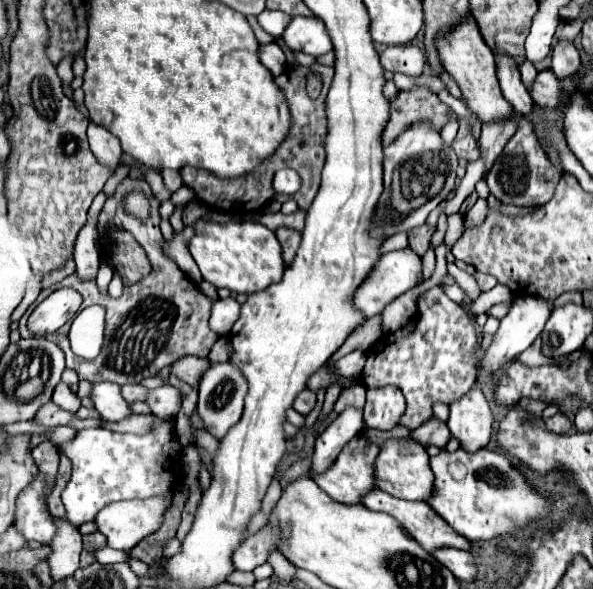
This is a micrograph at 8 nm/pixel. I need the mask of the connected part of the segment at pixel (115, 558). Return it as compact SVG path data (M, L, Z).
M102 546L102 548L94 548L90 550L94 554L94 558L100 562L100 564L114 564L114 562L126 562L128 560L128 552L122 552L122 550L114 550L110 546Z

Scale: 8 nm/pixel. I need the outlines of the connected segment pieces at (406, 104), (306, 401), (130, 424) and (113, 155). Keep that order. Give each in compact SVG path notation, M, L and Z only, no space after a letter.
M416 88L410 92L398 92L398 96L390 100L390 120L382 130L382 146L386 148L398 138L398 134L412 126L412 122L420 122L424 118L432 120L436 130L442 130L442 126L456 118L456 114L452 114L452 110L430 90Z
M304 388L298 396L296 396L296 400L294 400L294 410L296 412L300 412L300 414L308 414L312 408L314 408L314 392L312 390L308 390L308 388Z
M128 416L120 422L102 422L102 428L108 428L112 432L130 432L130 434L146 434L152 428L152 416Z
M90 122L86 133L90 150L96 154L96 158L104 166L116 168L120 164L120 156L122 156L120 142L106 128L93 122Z

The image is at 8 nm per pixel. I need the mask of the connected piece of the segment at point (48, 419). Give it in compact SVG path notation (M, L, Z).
M48 402L48 404L40 410L40 414L34 416L34 420L36 420L36 422L42 422L44 426L64 424L64 426L70 426L70 428L74 428L74 430L82 430L82 428L84 428L84 424L80 424L80 420L78 420L74 414L64 412L64 410L54 404L54 402Z

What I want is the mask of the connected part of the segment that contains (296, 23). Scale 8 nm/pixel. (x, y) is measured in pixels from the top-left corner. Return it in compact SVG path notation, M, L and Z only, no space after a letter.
M296 16L284 30L282 40L292 52L304 52L310 56L322 56L334 48L320 18Z

